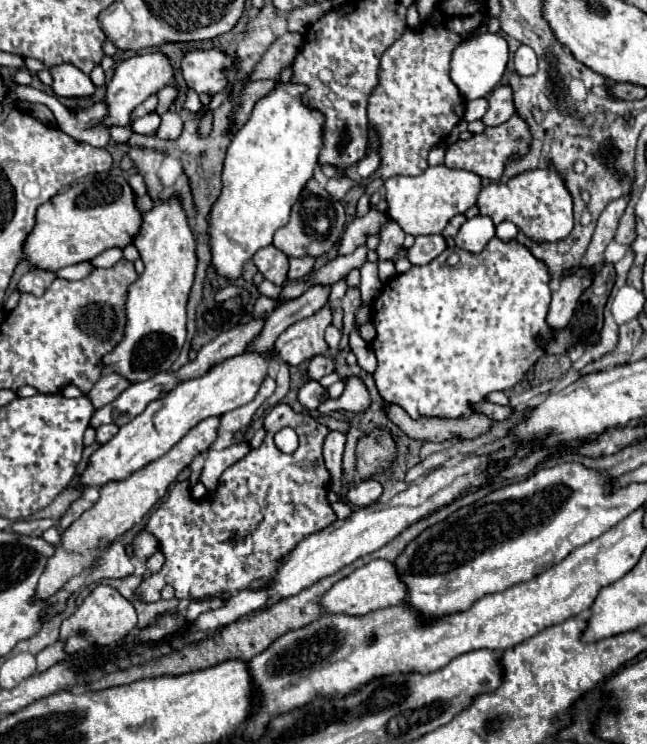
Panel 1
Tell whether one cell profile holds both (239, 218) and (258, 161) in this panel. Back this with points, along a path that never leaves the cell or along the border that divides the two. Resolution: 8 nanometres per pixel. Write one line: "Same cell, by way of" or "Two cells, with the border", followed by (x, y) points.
Same cell, by way of (241, 215), (238, 189)

